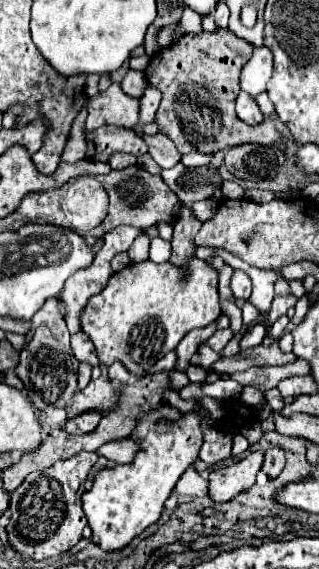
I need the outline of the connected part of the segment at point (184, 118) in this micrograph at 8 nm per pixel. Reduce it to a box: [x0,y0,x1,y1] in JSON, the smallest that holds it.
[146,29,280,153]

